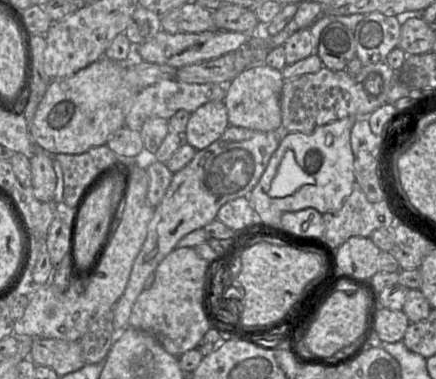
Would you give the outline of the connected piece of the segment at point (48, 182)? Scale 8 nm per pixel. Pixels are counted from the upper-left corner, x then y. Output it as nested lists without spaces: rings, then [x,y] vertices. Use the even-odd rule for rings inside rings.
[[[38,151],[30,159],[31,187],[34,196],[42,202],[54,201],[57,177],[53,168],[53,153]]]

